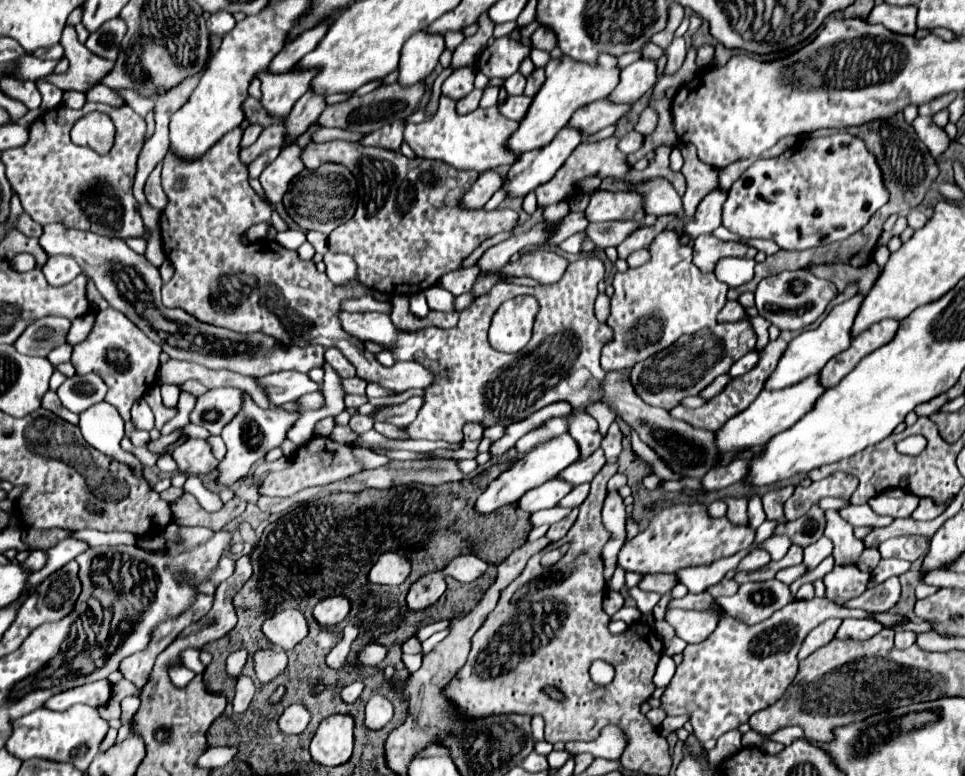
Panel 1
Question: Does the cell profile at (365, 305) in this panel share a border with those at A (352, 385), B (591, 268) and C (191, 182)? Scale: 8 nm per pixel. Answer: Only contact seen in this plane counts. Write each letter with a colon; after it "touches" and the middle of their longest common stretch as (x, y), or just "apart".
A: apart
B: touches (365, 311)
C: touches (352, 298)

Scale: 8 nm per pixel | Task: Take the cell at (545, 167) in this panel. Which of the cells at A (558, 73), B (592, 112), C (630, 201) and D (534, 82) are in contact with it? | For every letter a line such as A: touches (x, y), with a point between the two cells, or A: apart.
A: touches (547, 143)
B: touches (578, 129)
C: apart
D: apart

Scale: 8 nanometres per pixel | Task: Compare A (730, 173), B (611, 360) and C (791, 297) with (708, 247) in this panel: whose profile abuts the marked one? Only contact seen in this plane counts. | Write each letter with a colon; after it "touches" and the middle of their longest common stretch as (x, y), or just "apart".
A: apart
B: touches (696, 266)
C: apart

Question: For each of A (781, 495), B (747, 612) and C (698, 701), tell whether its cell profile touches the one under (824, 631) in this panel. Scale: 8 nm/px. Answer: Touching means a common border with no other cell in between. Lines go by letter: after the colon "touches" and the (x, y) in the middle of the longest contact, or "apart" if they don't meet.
A: apart
B: apart
C: touches (812, 630)

